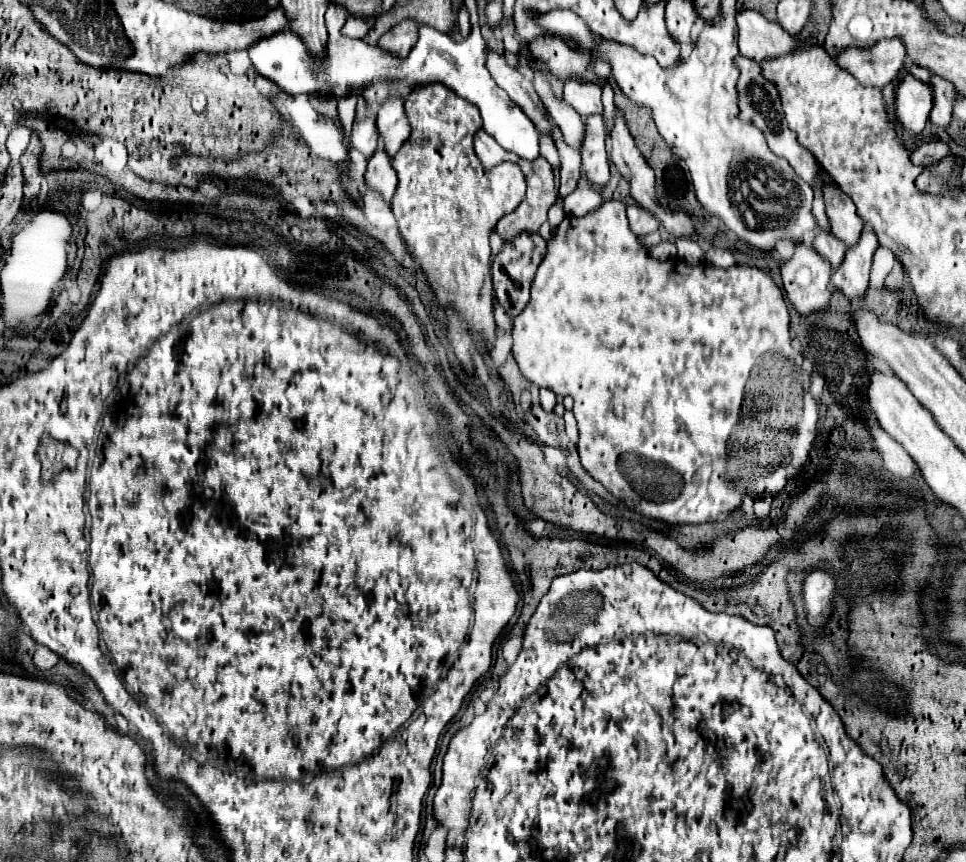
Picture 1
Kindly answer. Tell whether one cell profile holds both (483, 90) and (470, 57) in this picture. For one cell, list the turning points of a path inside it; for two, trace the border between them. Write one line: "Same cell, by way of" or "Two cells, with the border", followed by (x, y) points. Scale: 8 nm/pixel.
Same cell, by way of (472, 74)

